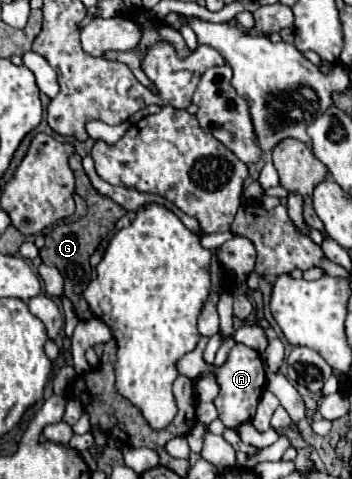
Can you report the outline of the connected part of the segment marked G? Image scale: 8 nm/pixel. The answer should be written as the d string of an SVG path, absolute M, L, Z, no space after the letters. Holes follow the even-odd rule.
M72 155L70 157L70 169L74 171L76 175L76 193L82 195L88 203L88 215L82 217L80 221L76 223L58 223L52 231L46 233L46 245L44 249L40 251L40 257L46 265L52 265L56 267L62 277L64 277L64 289L66 289L66 297L74 303L74 307L82 305L82 291L88 287L88 283L92 281L92 267L90 267L90 255L98 249L102 237L108 235L108 231L112 229L112 225L126 213L116 201L112 201L110 197L104 197L100 195L92 183L88 181L88 175L84 173L82 169L82 159L80 155ZM110 225L110 229L108 229Z

